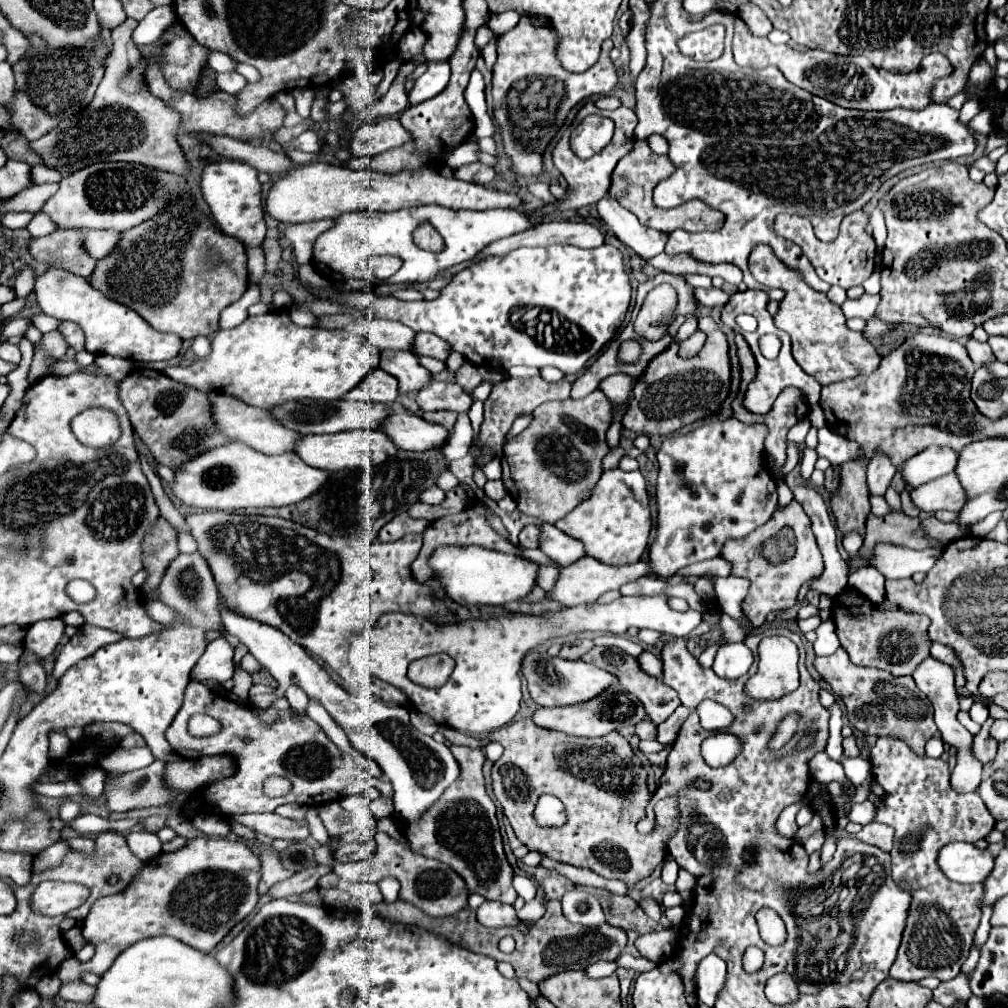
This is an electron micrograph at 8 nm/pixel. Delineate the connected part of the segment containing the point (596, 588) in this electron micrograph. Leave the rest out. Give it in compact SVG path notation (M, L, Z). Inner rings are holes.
M581 557L577 559L575 563L563 567L559 571L559 577L557 577L557 583L555 587L547 593L547 599L549 601L555 601L563 607L573 607L573 605L581 605L581 603L595 603L605 591L611 591L611 589L619 589L621 585L629 583L629 581L635 581L643 575L649 575L649 567L647 567L647 561L639 561L639 563L633 563L633 565L623 565L623 567L605 567L603 563L599 563L597 559L591 559L591 557Z

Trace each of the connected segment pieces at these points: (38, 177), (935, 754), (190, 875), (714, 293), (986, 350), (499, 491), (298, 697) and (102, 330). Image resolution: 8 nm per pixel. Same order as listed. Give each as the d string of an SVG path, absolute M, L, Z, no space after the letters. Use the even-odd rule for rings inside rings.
M35 165L31 167L31 181L33 183L59 183L63 175L59 175L59 171L51 171L49 167L43 165Z
M939 737L929 739L927 745L925 745L925 755L933 757L933 759L939 759L943 755L943 741Z
M195 837L171 855L161 853L157 861L145 863L133 887L127 887L123 895L101 897L93 903L83 921L83 937L95 943L95 957L81 965L75 965L75 961L61 963L59 979L81 979L85 971L103 975L121 951L157 935L171 935L193 949L209 953L233 925L255 909L259 879L259 857L239 841Z
M697 287L695 289L695 299L699 301L699 303L703 303L705 307L715 307L715 305L719 305L719 307L723 307L723 303L727 303L727 299L729 299L729 295L725 295L721 289L701 289L701 287Z
M973 339L967 341L967 353L971 355L975 365L989 365L995 361L995 355L987 343L977 343Z
M487 481L483 489L485 489L485 495L489 499L493 499L493 501L499 501L499 499L503 499L507 495L503 481Z
M289 687L287 691L285 691L285 699L289 701L289 705L291 705L291 709L295 711L299 711L299 713L303 713L305 709L307 709L307 695L303 695L303 691L299 691L297 687Z
M47 269L47 273L35 281L35 295L45 315L59 321L73 321L83 329L85 349L89 353L107 353L131 361L169 361L181 351L181 339L177 335L155 331L131 307L109 299L101 291L93 289L83 277L59 269Z

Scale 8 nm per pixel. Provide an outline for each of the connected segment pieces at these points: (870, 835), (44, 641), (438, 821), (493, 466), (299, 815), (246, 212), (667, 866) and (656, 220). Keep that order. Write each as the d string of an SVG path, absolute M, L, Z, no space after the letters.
M869 823L857 835L847 835L845 831L841 831L839 837L857 837L857 839L861 839L865 843L873 843L875 847L881 847L883 851L889 851L891 843L893 843L893 831L891 831L891 827L881 825L881 823Z
M61 618L45 619L45 621L37 621L27 629L25 635L25 647L29 651L33 651L37 657L47 659L57 643L60 642L65 629L65 624Z
M451 745L449 751L459 761L459 777L417 821L399 821L411 849L447 863L465 883L469 893L479 893L485 899L513 903L517 893L511 885L513 871L503 853L503 841L495 817L495 803L485 793L483 785L483 751L463 745Z
M491 459L489 463L483 465L483 473L485 473L487 479L501 479L501 461Z
M297 803L279 805L279 807L275 809L275 813L277 813L277 815L281 815L281 817L287 817L287 819L293 819L293 821L303 821L303 817L305 817L305 811L307 811L307 807L305 807L305 805L297 805Z
M229 159L209 163L201 175L201 193L219 229L229 237L239 239L245 247L261 247L265 239L262 185L257 175L259 173L251 165L243 161L229 161Z
M667 855L665 857L665 863L663 863L663 867L661 867L661 879L667 883L667 885L673 885L675 883L675 879L678 877L679 865L677 865L677 861L671 857L671 855Z
M635 141L635 149L631 155L625 155L613 175L611 175L611 189L609 189L609 197L613 197L615 201L619 201L621 207L629 209L631 213L637 215L637 219L641 221L641 225L645 227L653 227L657 231L663 233L671 233L676 229L683 229L691 233L699 233L703 231L718 231L725 222L725 215L717 209L707 207L705 203L683 203L681 207L660 208L653 203L653 189L661 179L667 179L675 173L675 165L671 163L669 155L657 155L649 149L647 141Z

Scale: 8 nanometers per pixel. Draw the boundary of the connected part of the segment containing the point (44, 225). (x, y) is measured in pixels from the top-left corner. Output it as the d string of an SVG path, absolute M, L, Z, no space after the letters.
M39 211L27 226L28 231L34 238L48 235L56 230L56 225L52 222L48 215Z

